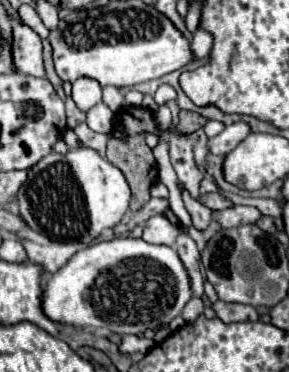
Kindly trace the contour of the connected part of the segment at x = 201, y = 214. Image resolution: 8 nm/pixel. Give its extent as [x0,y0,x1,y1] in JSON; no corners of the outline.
[182,190,212,230]

